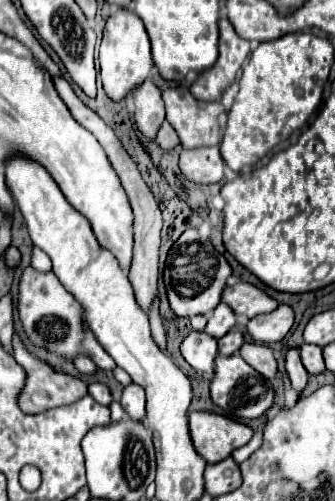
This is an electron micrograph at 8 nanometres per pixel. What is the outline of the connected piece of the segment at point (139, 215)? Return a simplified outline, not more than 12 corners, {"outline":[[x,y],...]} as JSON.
{"outline":[[61,77],[73,119],[103,145],[135,213],[129,281],[147,311],[159,279],[161,209],[113,129]]}

